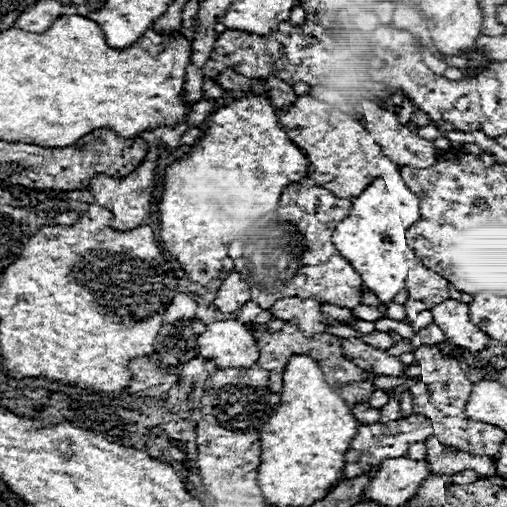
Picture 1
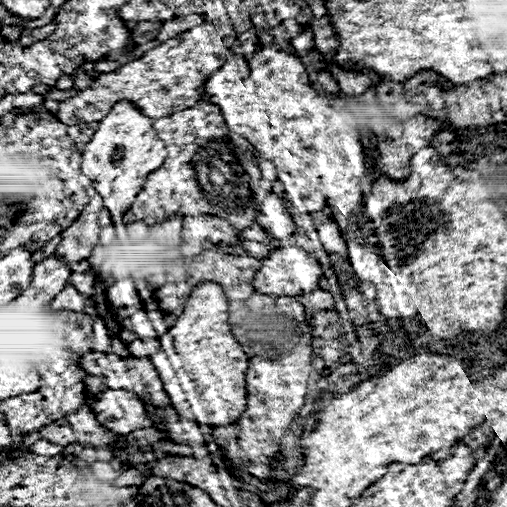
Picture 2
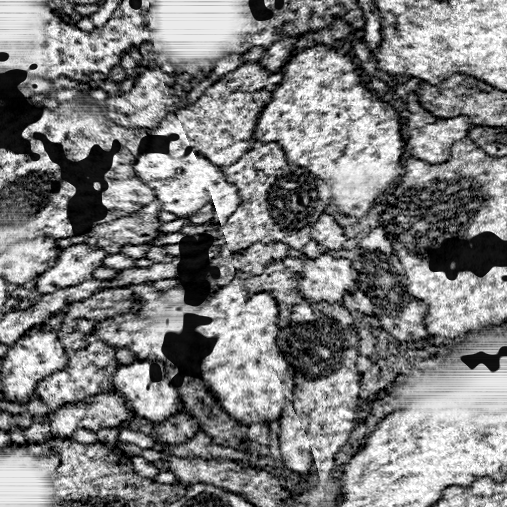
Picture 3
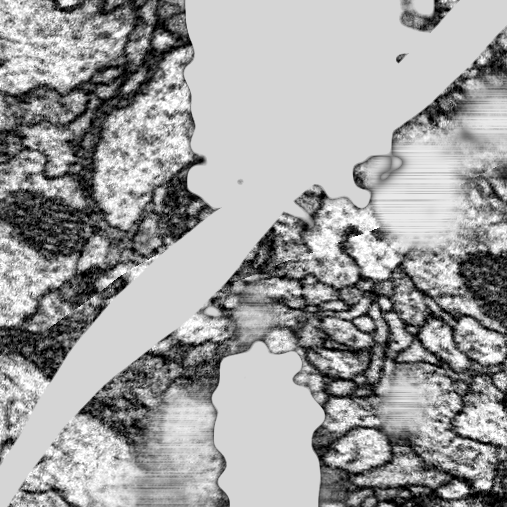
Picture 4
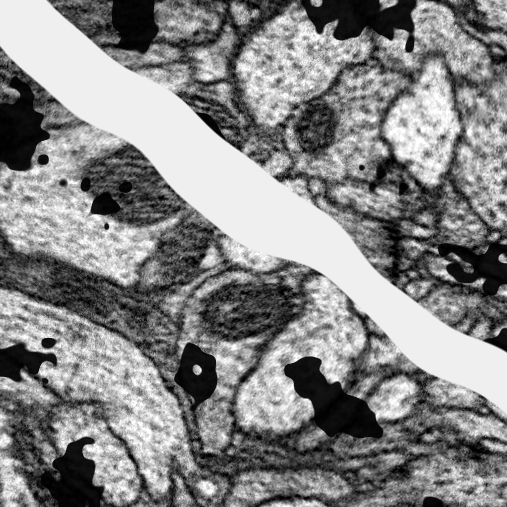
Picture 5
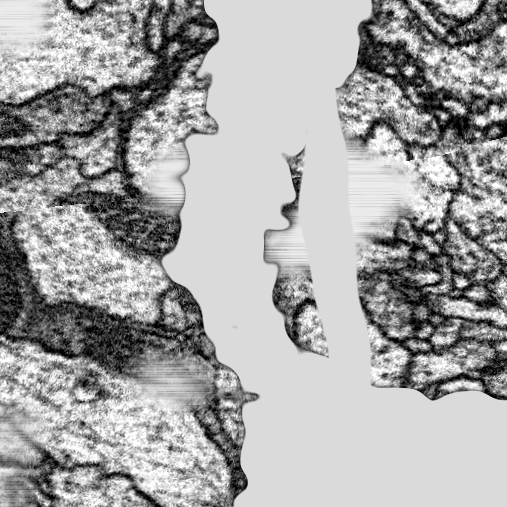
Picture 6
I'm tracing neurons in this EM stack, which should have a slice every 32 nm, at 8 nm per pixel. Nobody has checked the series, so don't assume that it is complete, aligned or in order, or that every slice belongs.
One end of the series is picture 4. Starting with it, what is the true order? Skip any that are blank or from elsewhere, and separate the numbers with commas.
4, 2, 1, 3, 6, 5

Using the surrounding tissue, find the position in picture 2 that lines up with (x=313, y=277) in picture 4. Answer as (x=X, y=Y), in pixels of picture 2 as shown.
(x=174, y=212)

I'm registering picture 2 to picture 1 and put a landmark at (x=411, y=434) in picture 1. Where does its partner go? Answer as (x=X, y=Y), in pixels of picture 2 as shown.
(x=97, y=368)

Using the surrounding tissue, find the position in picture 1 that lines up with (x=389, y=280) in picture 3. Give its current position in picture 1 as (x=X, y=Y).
(x=171, y=342)

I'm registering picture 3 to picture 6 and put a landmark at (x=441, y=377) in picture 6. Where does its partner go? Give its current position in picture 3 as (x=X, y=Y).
(x=156, y=352)

